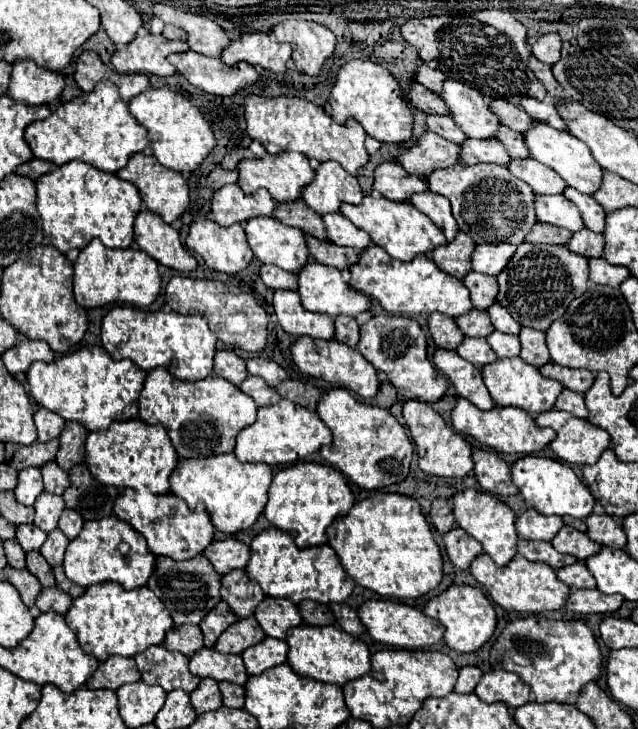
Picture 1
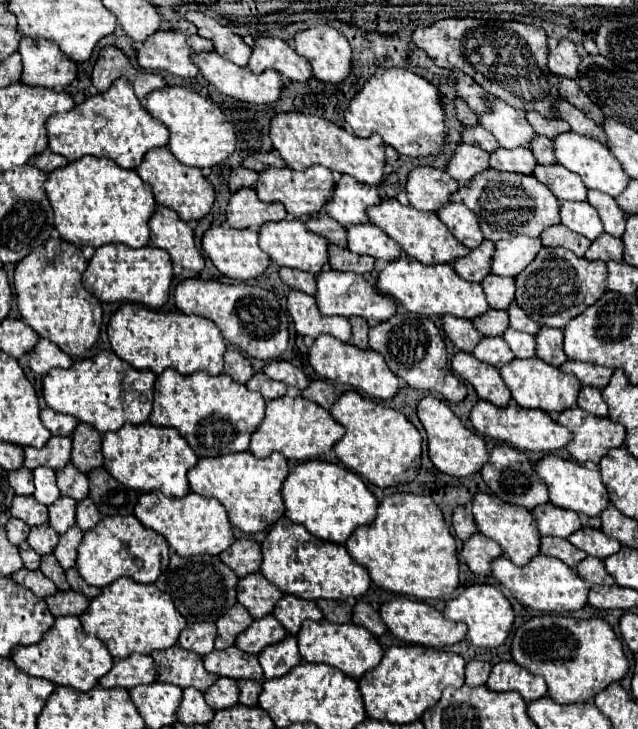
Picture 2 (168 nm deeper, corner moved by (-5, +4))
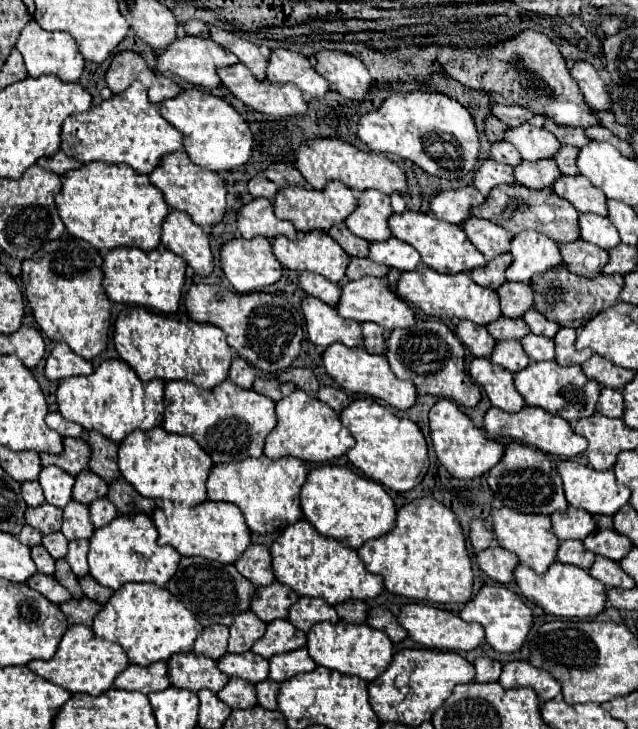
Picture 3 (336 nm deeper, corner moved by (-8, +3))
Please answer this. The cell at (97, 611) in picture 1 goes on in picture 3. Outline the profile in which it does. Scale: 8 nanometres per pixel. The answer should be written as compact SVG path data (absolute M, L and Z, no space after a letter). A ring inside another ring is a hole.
M124 584L96 614L92 630L98 638L120 644L130 662L150 666L152 662L168 660L172 654L192 652L194 640L200 636L202 626L192 612L166 588L154 584Z

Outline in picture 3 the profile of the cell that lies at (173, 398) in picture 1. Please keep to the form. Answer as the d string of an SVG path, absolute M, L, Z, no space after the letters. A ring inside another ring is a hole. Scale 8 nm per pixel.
M186 380L166 382L164 394L166 414L162 428L172 434L192 436L214 460L214 464L260 458L264 454L264 440L276 428L276 404L254 392L244 390L230 380L224 380L212 390L202 390Z

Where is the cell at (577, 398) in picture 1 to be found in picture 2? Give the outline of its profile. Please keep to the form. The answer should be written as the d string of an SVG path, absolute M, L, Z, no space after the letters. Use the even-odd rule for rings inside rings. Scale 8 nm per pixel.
M581 387L579 397L577 397L577 407L585 409L591 415L607 417L607 405L601 397L601 389L597 387Z

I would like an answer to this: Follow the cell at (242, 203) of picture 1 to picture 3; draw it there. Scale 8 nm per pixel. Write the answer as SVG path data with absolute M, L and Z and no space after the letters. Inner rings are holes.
M254 198L238 212L238 230L248 240L256 236L264 238L286 236L290 240L296 240L298 236L298 232L292 228L290 222L276 218L272 202L266 198Z

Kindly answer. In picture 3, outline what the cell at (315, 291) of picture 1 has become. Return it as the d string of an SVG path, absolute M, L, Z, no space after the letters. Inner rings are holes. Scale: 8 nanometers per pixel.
M362 278L356 282L348 282L342 288L342 298L340 298L336 310L340 312L342 318L356 320L358 324L374 322L386 330L410 328L416 322L412 306L406 300L402 300L396 292L392 292L390 286L386 284L386 280L382 280L382 278Z

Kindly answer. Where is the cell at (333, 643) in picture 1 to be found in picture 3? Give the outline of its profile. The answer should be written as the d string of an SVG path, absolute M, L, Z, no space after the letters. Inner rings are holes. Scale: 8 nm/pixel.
M320 622L308 632L308 644L306 644L312 660L318 666L338 670L342 674L360 676L366 682L372 682L384 668L388 668L392 660L392 640L386 636L386 632L376 630L368 624L348 624L348 622Z

